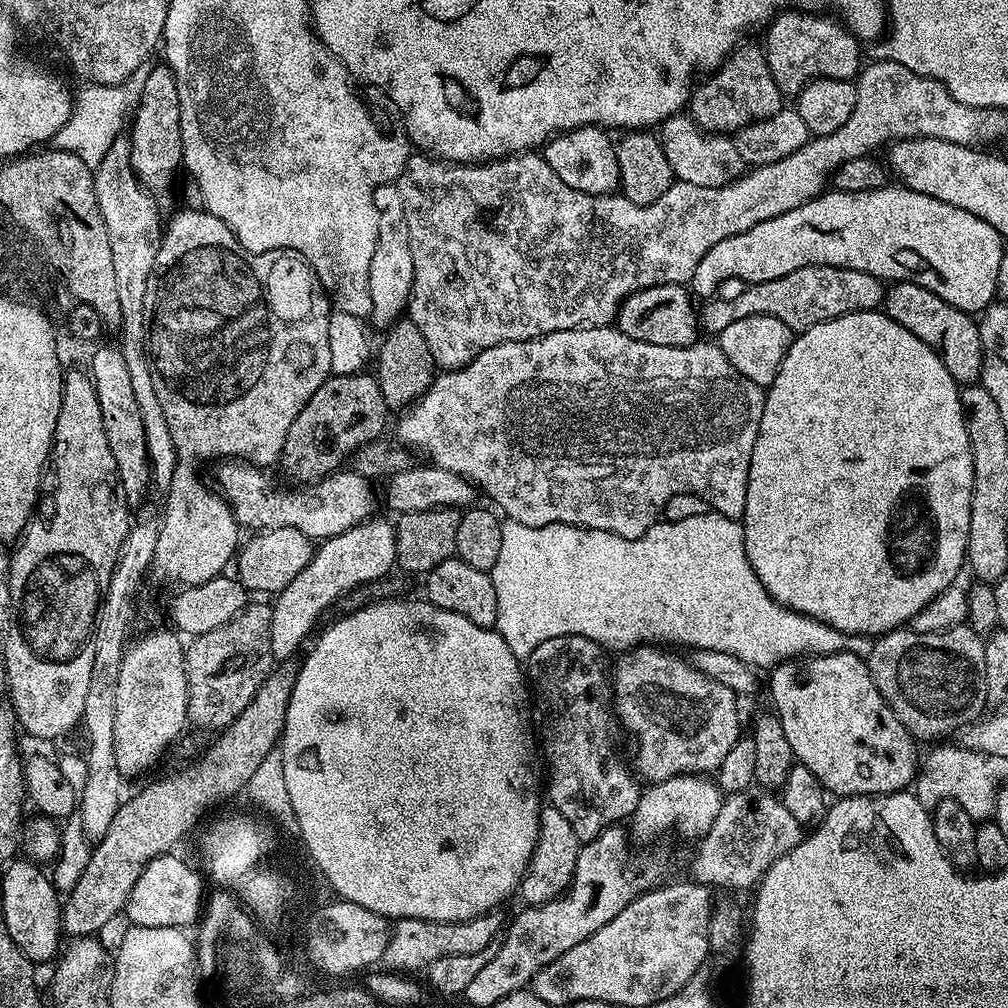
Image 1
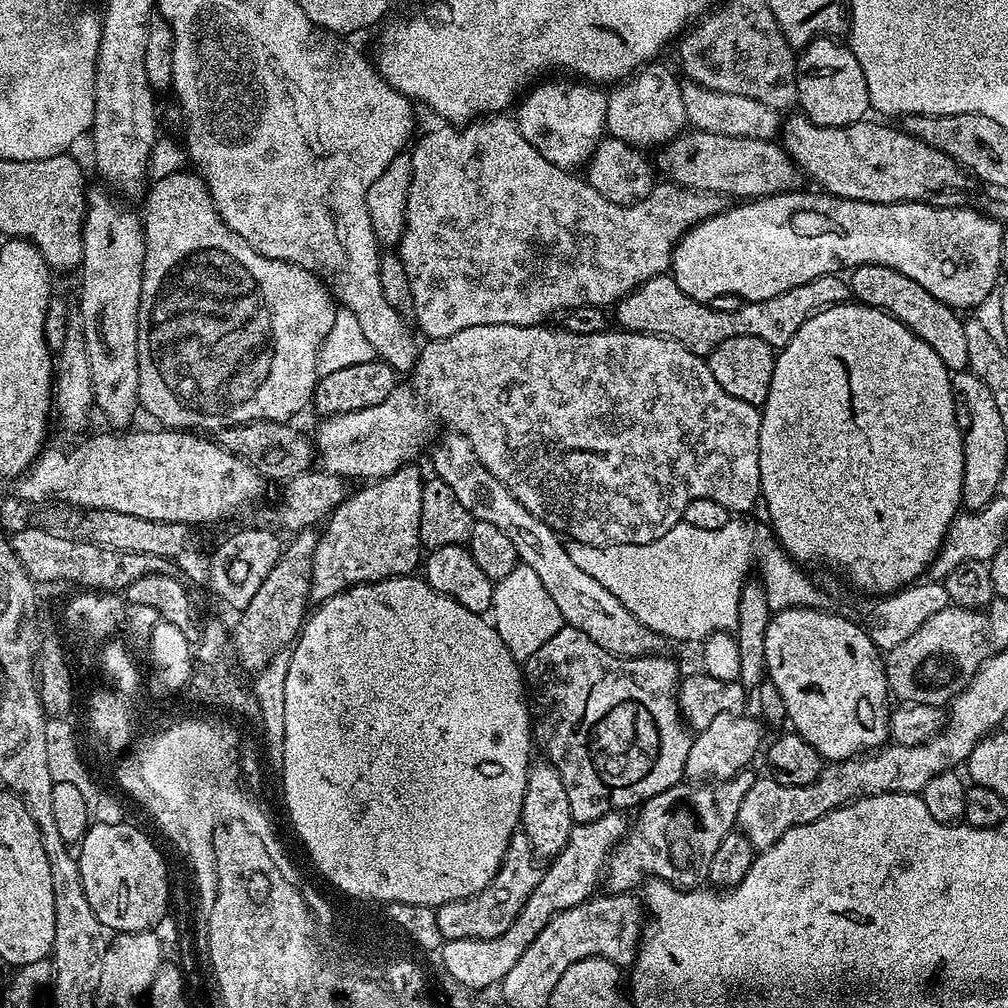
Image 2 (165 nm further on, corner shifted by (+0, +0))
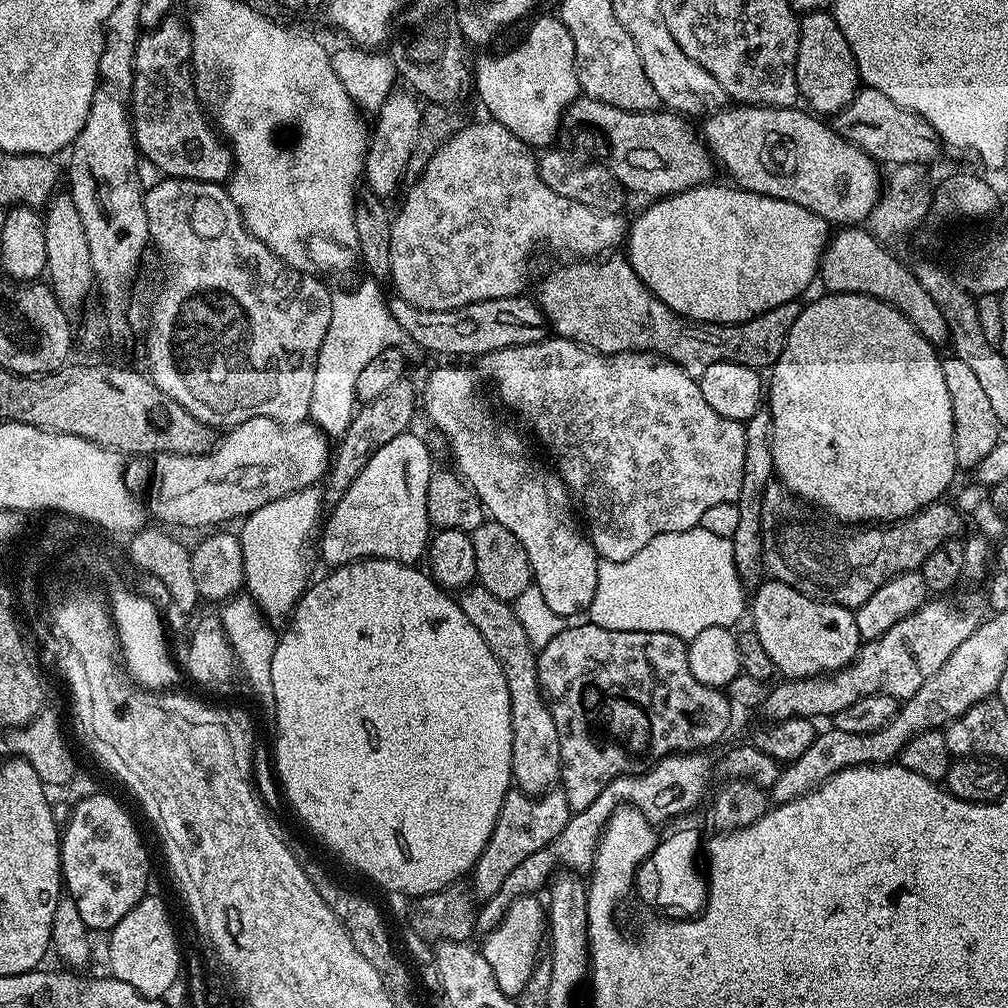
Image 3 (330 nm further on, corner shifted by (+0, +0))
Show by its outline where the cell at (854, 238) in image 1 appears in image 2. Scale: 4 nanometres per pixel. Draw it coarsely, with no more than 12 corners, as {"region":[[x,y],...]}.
{"region":[[820,190],[725,207],[676,243],[701,302],[890,266],[974,310],[1005,229]]}

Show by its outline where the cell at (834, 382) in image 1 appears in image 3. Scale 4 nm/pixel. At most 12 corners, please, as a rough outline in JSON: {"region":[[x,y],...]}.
{"region":[[853,292],[770,369],[774,476],[849,524],[958,473],[941,353]]}

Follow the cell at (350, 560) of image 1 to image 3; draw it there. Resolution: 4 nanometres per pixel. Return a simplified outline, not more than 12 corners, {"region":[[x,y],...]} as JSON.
{"region":[[409,430],[331,505],[328,566],[427,553],[434,464]]}

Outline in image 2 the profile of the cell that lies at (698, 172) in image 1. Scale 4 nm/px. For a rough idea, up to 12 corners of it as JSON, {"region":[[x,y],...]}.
{"region":[[644,65],[607,93],[607,135],[641,150],[689,127],[681,81]]}

